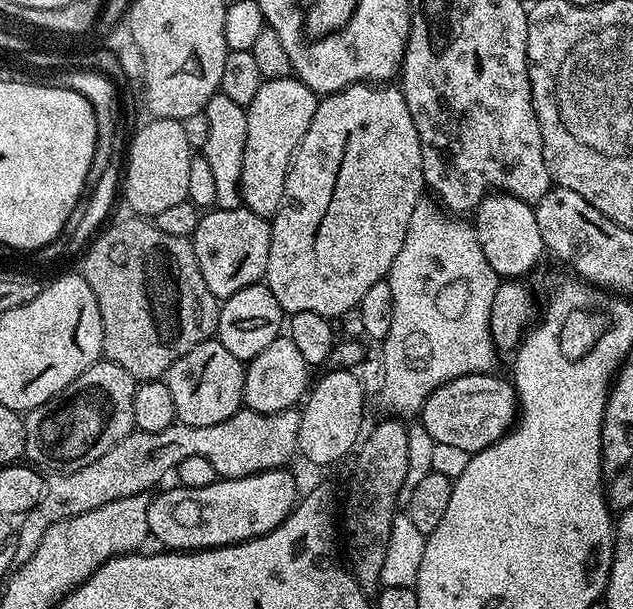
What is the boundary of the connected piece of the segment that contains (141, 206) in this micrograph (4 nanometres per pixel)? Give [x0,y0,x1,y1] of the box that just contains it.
[124,119,190,218]

